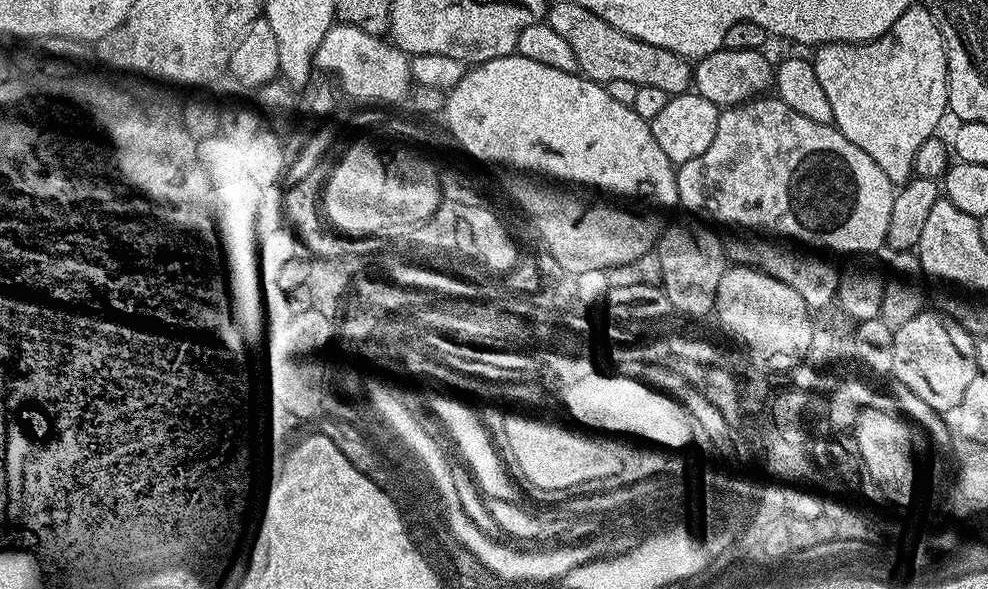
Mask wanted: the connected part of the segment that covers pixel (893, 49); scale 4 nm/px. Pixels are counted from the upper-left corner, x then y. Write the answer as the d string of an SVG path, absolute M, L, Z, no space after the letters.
M923 6L907 8L902 18L898 18L898 22L894 22L894 26L890 26L890 30L886 30L886 34L882 34L877 40L866 40L863 44L822 44L815 49L815 52L816 56L811 57L814 74L818 74L818 82L822 86L822 91L826 93L826 99L830 102L832 124L843 136L850 138L850 142L854 142L858 150L866 150L866 154L870 154L870 158L874 158L874 162L882 166L882 174L890 178L893 186L907 184L914 176L915 155L918 154L919 147L926 139L937 135L936 127L939 126L940 119L948 112L948 50L944 46L940 28L936 24L936 19L930 14L930 10Z

